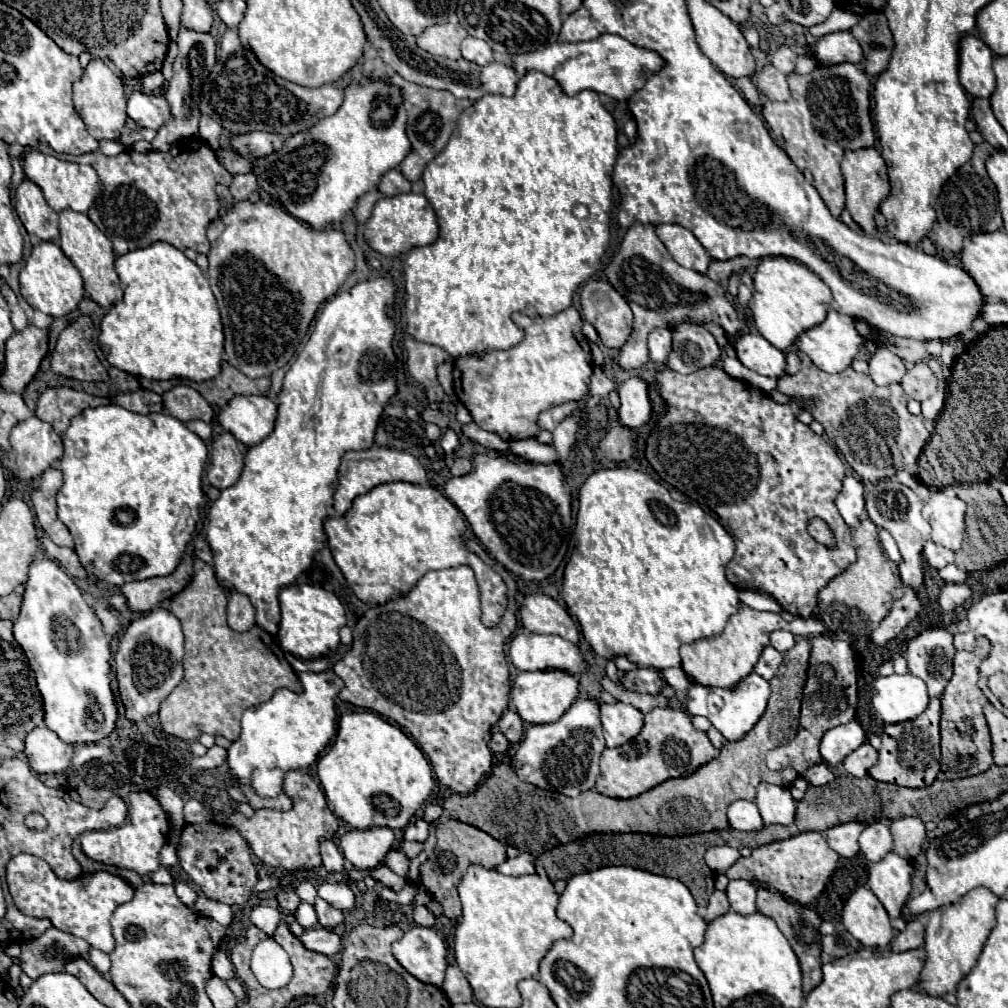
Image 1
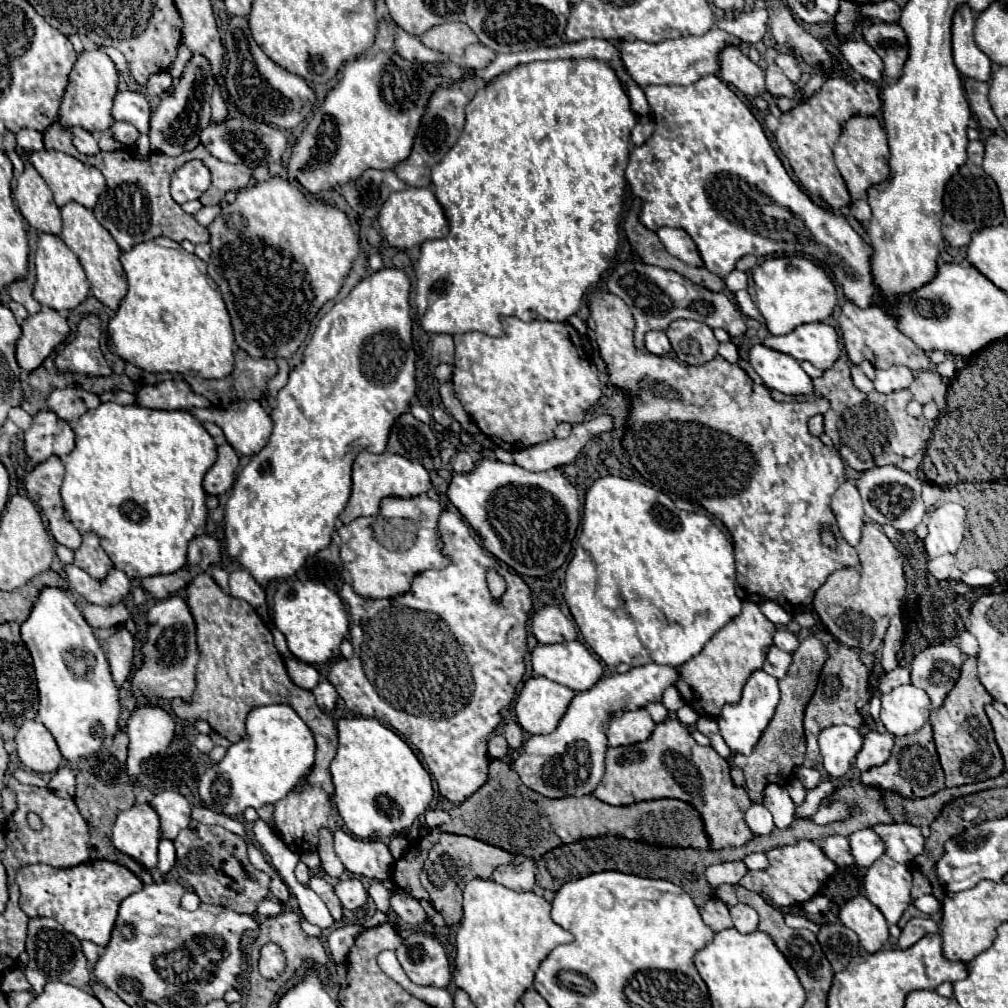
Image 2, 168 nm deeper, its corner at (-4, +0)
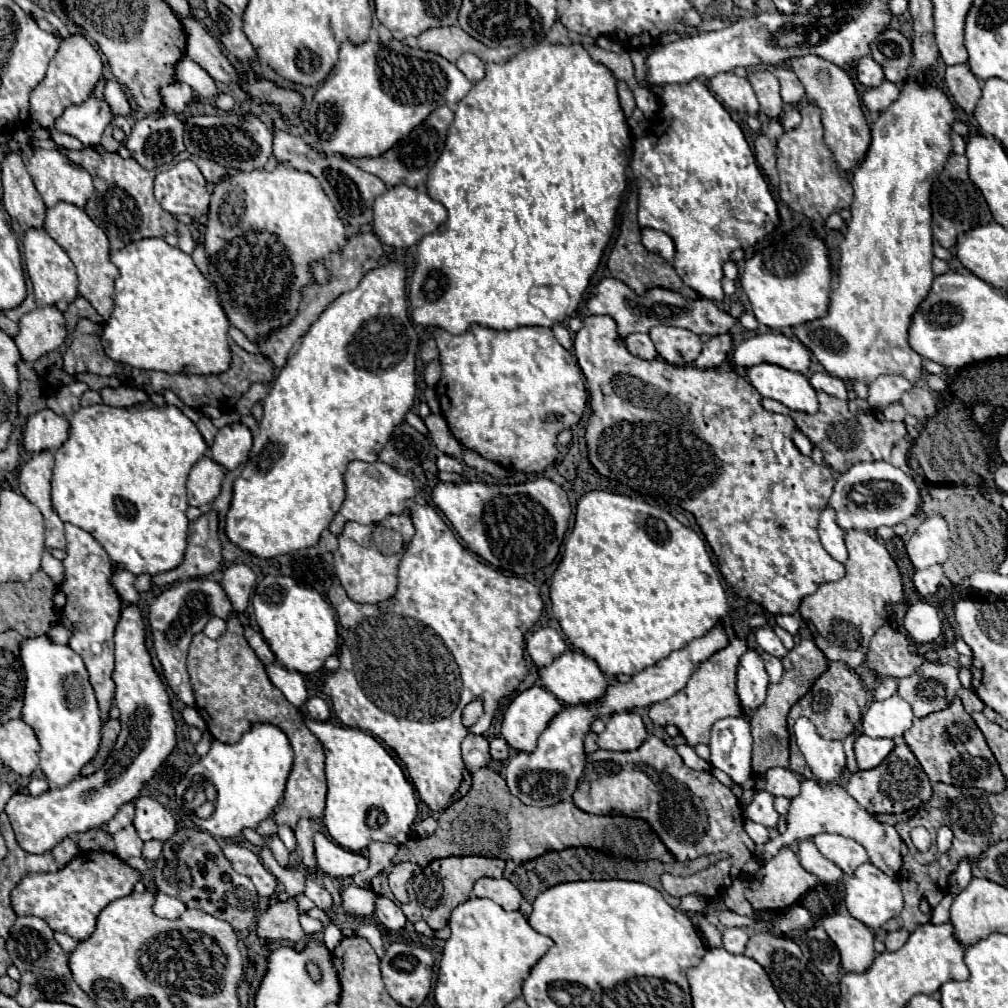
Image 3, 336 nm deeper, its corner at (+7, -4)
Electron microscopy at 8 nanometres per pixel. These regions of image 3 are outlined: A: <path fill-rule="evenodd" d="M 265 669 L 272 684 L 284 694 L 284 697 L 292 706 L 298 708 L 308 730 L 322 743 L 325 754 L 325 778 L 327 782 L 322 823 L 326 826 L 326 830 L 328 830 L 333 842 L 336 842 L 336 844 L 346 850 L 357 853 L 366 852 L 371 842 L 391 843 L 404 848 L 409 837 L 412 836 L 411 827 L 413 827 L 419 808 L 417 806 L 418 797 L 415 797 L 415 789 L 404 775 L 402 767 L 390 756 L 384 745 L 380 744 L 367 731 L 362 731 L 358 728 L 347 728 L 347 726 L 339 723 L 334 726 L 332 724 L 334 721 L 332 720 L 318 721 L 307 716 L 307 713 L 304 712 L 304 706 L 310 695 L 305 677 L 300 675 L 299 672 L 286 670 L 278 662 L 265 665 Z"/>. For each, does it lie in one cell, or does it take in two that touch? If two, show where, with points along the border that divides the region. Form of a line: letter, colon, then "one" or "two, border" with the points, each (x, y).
A: one

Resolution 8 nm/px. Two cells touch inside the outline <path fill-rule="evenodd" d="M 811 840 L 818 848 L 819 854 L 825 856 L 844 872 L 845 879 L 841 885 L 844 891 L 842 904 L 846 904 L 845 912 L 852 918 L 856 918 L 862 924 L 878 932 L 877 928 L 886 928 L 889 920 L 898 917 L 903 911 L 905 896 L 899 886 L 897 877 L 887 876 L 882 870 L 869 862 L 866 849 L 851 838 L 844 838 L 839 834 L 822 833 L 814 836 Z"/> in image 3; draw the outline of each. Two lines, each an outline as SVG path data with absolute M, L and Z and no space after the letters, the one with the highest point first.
M822 833L811 840L818 848L819 854L836 864L844 872L845 877L854 874L858 866L869 862L866 849L851 838L844 838L839 834Z
M871 862L858 866L854 874L845 877L841 887L844 891L842 904L846 904L845 912L871 928L873 932L878 932L877 928L880 926L884 926L882 929L886 928L889 920L898 917L903 911L905 896L897 877L887 876Z

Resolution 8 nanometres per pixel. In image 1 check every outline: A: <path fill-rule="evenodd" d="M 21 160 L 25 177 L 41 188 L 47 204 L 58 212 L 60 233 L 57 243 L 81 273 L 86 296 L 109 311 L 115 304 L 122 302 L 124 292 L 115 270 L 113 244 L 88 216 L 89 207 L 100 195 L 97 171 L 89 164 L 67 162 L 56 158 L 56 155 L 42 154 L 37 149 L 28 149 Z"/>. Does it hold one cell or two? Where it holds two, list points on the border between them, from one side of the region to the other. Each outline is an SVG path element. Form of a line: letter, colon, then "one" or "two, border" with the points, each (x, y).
A: two, border (58, 212), (65, 207), (69, 207), (87, 213)

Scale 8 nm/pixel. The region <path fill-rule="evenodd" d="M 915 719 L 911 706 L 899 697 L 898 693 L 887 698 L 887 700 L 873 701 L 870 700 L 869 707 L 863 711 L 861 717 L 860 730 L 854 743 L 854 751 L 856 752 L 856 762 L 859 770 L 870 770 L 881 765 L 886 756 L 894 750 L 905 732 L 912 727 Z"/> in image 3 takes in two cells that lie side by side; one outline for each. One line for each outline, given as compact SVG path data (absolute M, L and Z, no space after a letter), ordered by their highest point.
M896 693L894 696L887 698L887 700L870 700L869 707L863 711L859 732L869 738L900 740L905 732L912 727L914 719L915 716L912 713L910 704Z
M858 732L854 743L856 762L859 770L870 770L881 765L886 756L897 746L898 740L888 738L869 738Z

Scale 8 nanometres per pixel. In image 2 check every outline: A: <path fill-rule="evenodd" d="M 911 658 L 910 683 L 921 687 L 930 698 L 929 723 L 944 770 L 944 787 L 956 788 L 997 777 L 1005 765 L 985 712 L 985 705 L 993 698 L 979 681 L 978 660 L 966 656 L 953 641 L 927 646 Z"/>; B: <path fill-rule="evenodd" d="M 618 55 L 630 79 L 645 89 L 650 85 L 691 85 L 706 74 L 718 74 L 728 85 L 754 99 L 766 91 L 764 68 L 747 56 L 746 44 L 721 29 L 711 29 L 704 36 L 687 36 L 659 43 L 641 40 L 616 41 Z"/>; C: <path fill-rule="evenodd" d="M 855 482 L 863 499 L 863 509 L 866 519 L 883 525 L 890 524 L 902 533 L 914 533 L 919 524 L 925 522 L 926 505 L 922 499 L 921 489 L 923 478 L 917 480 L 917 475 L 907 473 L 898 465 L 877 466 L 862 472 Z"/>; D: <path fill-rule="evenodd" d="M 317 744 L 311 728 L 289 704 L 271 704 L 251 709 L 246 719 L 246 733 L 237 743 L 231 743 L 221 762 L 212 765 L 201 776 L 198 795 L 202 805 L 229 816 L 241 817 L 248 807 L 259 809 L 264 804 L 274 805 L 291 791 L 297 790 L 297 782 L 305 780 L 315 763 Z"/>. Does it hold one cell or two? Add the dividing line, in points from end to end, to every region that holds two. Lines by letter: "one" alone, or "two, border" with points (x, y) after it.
A: two, border (966, 656), (961, 663), (959, 675), (955, 683), (944, 697), (942, 703), (932, 709)
B: two, border (744, 49), (733, 43), (725, 45), (717, 55), (717, 73)
C: one
D: one

